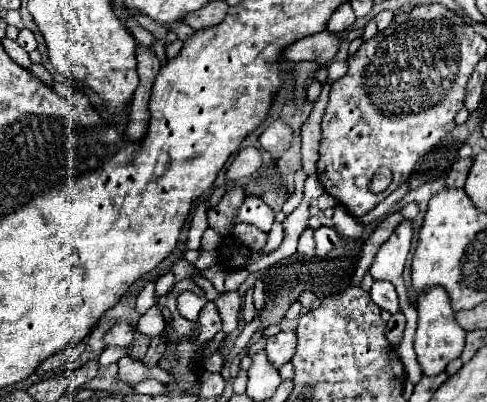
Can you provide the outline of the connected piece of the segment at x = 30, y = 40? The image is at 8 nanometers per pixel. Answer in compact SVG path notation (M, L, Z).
M23 28L21 32L19 32L19 38L17 38L17 42L27 50L27 52L33 52L33 50L37 50L37 42L35 42L35 36L33 36L33 32L31 30L27 30L27 28Z

